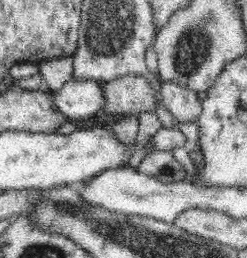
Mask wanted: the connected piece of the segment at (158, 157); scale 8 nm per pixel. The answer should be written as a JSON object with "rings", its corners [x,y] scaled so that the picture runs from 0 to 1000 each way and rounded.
{"rings":[[[623,581],[595,593],[555,663],[644,690],[660,709],[741,702],[753,678],[745,640],[700,605],[692,581]]]}

